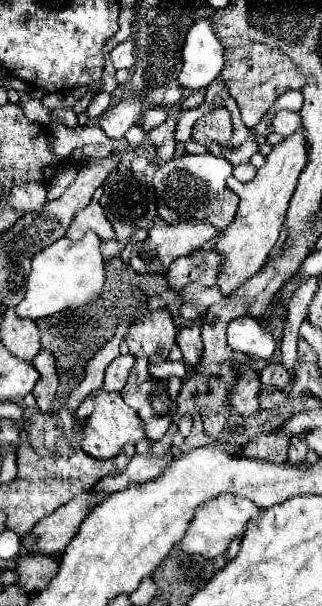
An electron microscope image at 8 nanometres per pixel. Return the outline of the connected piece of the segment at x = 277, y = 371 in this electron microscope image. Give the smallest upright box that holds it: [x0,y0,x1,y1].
[259,363,291,389]

